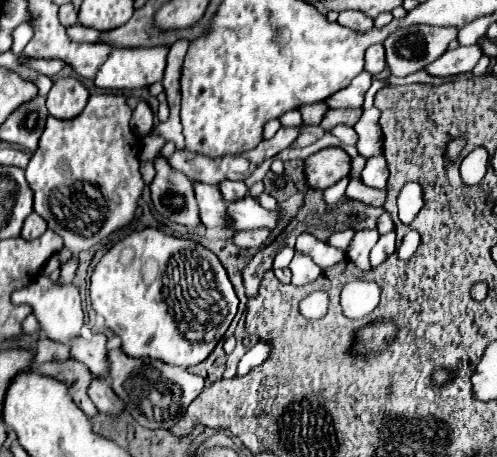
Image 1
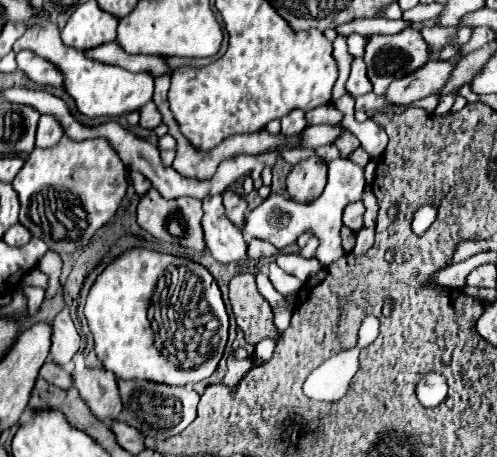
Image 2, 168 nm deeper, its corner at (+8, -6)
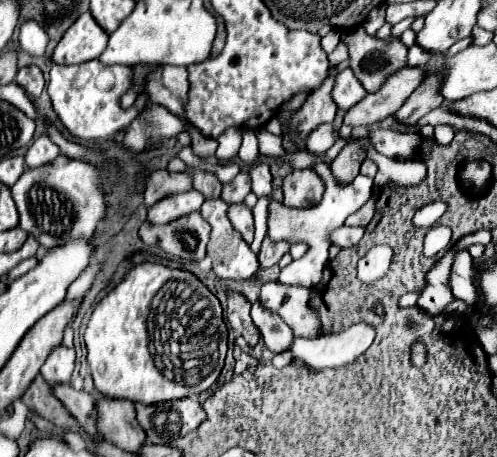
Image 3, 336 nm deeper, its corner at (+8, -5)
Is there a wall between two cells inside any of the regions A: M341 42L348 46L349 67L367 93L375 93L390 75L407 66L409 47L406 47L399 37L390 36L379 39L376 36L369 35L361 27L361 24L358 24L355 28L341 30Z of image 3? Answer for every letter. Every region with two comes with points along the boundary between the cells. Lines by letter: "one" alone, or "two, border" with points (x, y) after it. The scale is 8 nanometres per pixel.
A: one

